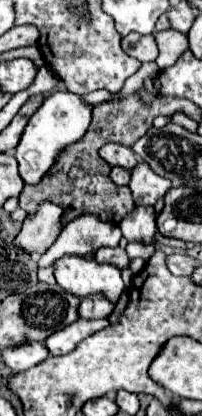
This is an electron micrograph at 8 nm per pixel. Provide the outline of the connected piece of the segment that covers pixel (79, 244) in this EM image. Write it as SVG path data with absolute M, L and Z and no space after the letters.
M81 214L67 222L59 240L39 258L39 266L51 266L57 258L65 254L85 256L97 252L101 246L119 246L121 230L113 222L103 222L95 214Z

